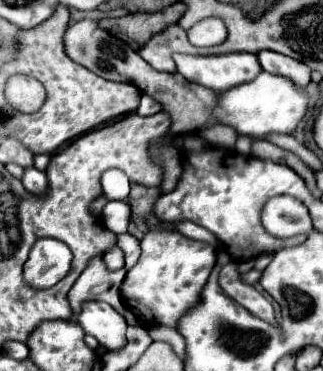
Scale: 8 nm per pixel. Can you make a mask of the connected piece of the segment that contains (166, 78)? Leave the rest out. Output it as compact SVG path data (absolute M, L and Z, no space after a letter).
M80 20L80 22L68 26L68 30L64 34L64 52L68 52L70 60L76 60L76 64L88 68L90 72L98 74L100 78L134 84L140 92L146 92L148 96L158 100L162 104L162 110L166 110L166 114L170 114L170 118L172 118L174 134L188 134L188 132L218 124L218 120L212 114L212 110L218 104L218 94L214 90L188 82L184 76L180 76L176 72L168 74L168 72L154 70L144 58L140 58L120 38L98 28L98 24L94 20Z

